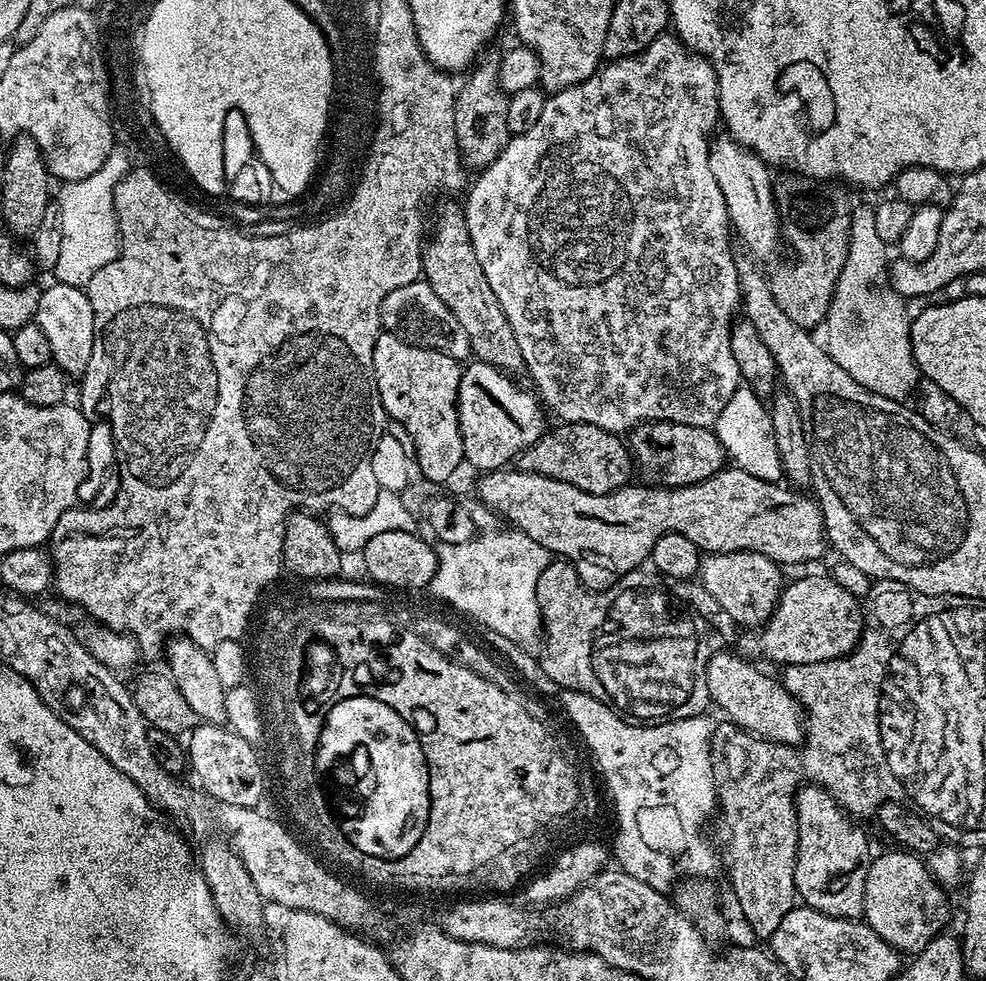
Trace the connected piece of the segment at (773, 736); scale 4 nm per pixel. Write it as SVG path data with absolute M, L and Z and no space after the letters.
M721 650L705 663L705 691L707 689L711 698L729 715L727 717L745 731L779 744L799 745L806 734L803 703L786 690L777 677L768 676L756 668L755 663L735 655Z

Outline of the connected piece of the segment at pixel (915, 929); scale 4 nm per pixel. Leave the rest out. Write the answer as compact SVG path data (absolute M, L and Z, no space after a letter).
M907 850L884 852L875 857L866 874L863 919L882 939L901 954L918 954L935 936L945 931L948 896L919 855Z

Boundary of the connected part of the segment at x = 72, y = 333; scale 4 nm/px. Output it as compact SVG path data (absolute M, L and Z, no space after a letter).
M52 282L49 288L43 289L34 323L50 342L52 363L70 378L83 376L86 366L90 366L90 353L94 350L94 310L87 291L74 284Z

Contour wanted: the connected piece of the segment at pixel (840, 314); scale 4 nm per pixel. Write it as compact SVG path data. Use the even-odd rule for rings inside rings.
M873 203L870 204L862 204L855 205L852 210L852 218L851 218L851 241L848 244L848 252L846 262L844 263L842 274L839 278L836 279L835 284L835 292L831 296L831 304L827 311L826 318L824 322L819 323L818 326L812 328L810 330L812 341L819 347L819 349L826 352L834 362L838 362L858 384L862 386L866 386L867 389L870 389L872 392L876 394L882 394L884 397L888 397L892 400L903 401L907 399L906 397L911 391L912 393L915 391L917 384L920 380L920 371L916 364L915 358L913 356L913 346L912 346L912 310L909 310L908 304L909 301L900 295L898 291L894 288L885 285L878 286L877 284L881 282L882 276L886 274L886 269L890 264L890 257L888 258L888 250L890 250L889 245L880 238L880 235L877 233L876 229L876 207Z

